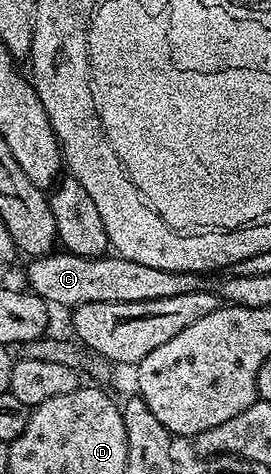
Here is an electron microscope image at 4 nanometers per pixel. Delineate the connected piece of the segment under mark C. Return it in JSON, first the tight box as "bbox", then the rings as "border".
{"bbox":[28,252,202,308],"border":[[[50,252],[32,259],[29,266],[28,289],[47,304],[76,308],[92,302],[122,302],[139,304],[143,300],[163,300],[167,296],[183,296],[187,292],[202,289],[200,274],[167,272],[163,268],[151,268],[147,264],[135,264],[120,256],[84,258],[68,252]]]}

